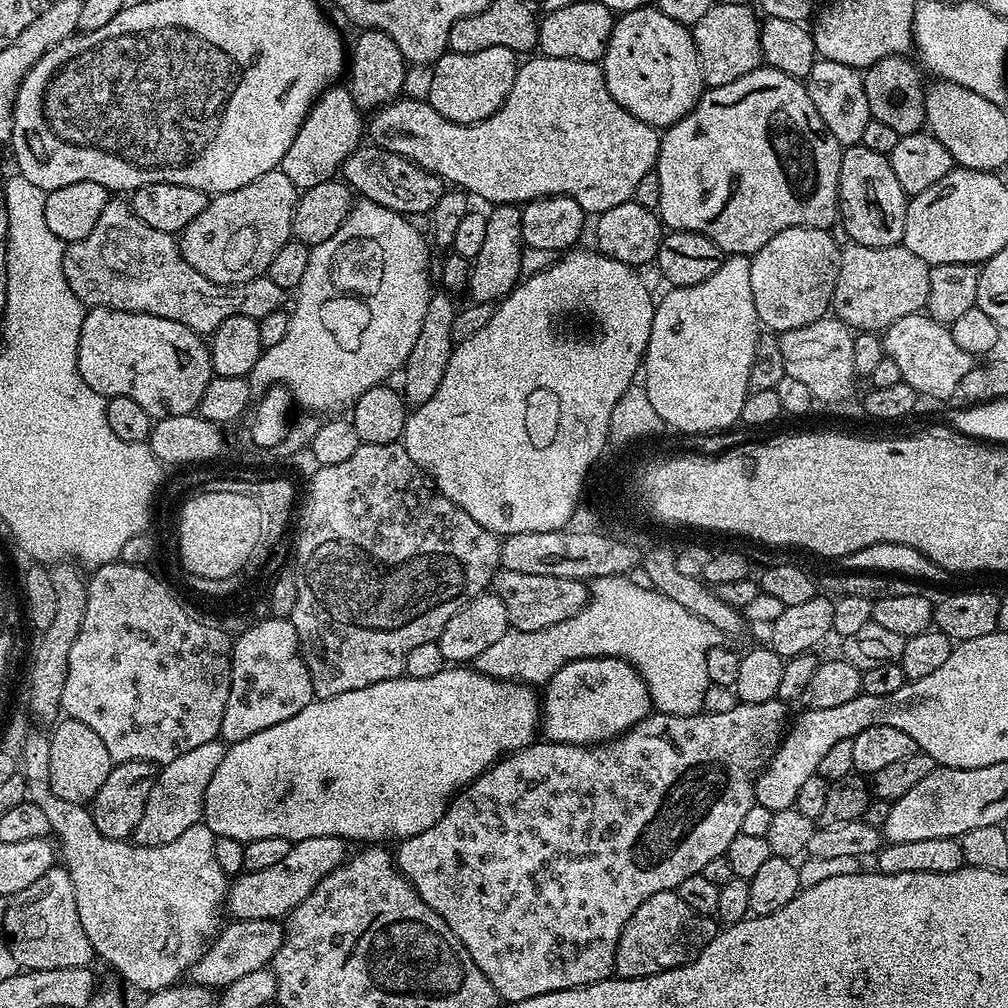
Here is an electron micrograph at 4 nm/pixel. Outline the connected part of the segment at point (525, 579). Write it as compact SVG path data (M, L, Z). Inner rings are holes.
M500 570L492 577L494 595L506 606L508 623L515 630L546 630L558 622L574 618L588 605L590 588L583 580L546 578L546 574L518 574L515 570Z

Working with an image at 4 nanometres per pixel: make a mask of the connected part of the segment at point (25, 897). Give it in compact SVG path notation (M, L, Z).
M53 866L34 886L26 886L18 895L8 900L6 918L2 928L8 937L6 943L10 954L14 954L17 965L27 970L58 970L59 968L87 968L94 960L90 942L86 938L86 930L82 930L82 922L78 918L78 902L74 898L74 886L70 882L70 874L63 866Z

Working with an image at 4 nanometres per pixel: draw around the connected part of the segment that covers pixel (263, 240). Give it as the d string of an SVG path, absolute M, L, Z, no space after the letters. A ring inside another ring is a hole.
M279 168L262 174L262 178L254 178L254 182L246 186L238 186L238 190L215 193L202 210L202 214L198 214L198 218L194 218L194 222L190 222L190 226L186 226L183 232L179 233L178 243L182 258L190 262L190 266L198 270L198 274L210 278L210 282L215 284L245 284L265 275L270 262L274 262L274 254L282 250L287 240L293 239L292 219L297 199L298 189Z

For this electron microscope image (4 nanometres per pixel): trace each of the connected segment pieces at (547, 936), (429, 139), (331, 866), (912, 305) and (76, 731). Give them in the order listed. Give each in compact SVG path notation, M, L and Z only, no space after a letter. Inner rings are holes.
M777 698L770 702L753 704L736 703L732 710L722 713L701 711L694 716L675 716L665 712L653 711L633 728L627 728L615 740L603 744L553 744L533 742L525 748L505 755L491 768L473 780L449 804L448 808L422 834L399 841L394 852L394 863L401 874L410 881L414 890L454 930L458 942L466 946L474 966L490 978L497 997L509 1005L522 1002L526 998L538 998L538 994L550 994L558 990L581 988L587 984L597 984L599 980L609 979L616 970L616 951L626 922L650 898L659 892L670 892L686 882L714 858L727 853L730 842L739 834L740 827L750 806L756 803L756 778L768 767L769 760L780 747L789 719L785 701Z
M536 54L528 59L532 58L533 60L528 60L525 64L523 61L517 67L514 86L510 86L510 94L505 98L502 107L494 114L490 114L490 118L486 118L482 122L478 122L477 124L450 122L446 118L442 118L442 114L438 114L438 110L434 110L434 106L430 106L427 100L397 98L392 103L375 109L367 117L367 139L378 148L390 150L394 154L398 154L402 158L406 158L410 162L422 166L427 172L432 172L435 176L439 176L441 180L447 182L449 185L455 186L457 189L461 189L473 197L476 195L481 196L484 200L489 200L489 205L492 206L497 204L523 206L529 200L537 200L543 196L569 196L570 198L574 198L574 202L578 202L578 206L584 208L585 213L599 214L606 210L611 210L613 206L622 206L628 200L633 199L638 190L638 182L642 182L642 178L646 178L646 174L650 174L655 169L656 159L660 153L661 133L653 128L651 124L634 118L634 114L627 112L614 98L614 94L610 94L610 90L606 86L603 67L599 63L591 64L585 60L550 58L543 54Z
M338 836L297 840L293 843L290 854L286 854L286 858L282 858L282 862L277 862L275 866L270 866L267 870L244 872L235 877L231 881L230 891L226 897L227 911L232 911L232 914L230 914L231 919L279 921L281 918L287 917L301 902L306 898L310 898L314 886L318 886L318 882L322 882L322 878L326 878L326 874L330 874L335 868L339 868L344 863L350 852L348 848L349 845Z
M849 243L847 247L841 254L830 307L835 319L853 330L876 332L889 328L898 318L906 318L906 314L920 312L927 305L932 268L918 254L900 244L875 248Z
M67 718L61 719L52 730L49 742L52 792L71 804L91 805L98 790L102 790L102 782L106 782L106 774L110 774L114 763L102 738L98 738L90 726Z

